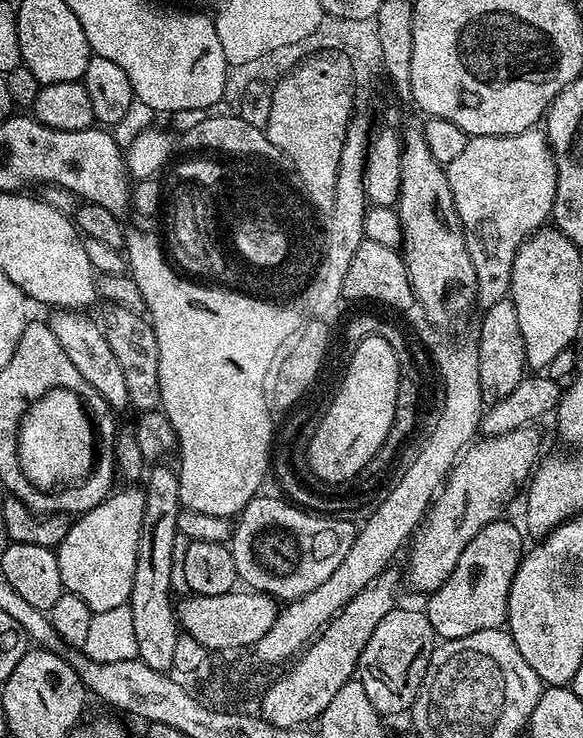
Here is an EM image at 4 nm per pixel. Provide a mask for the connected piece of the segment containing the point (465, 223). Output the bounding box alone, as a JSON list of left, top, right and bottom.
[446,127,556,309]

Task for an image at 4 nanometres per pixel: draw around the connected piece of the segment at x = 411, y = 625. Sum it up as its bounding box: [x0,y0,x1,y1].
[357,606,437,718]

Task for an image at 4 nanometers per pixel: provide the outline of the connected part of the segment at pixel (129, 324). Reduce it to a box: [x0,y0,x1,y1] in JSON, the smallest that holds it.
[102,304,160,413]

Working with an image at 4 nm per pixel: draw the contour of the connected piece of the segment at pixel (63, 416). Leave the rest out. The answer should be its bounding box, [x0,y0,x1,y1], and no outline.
[19,388,96,490]

